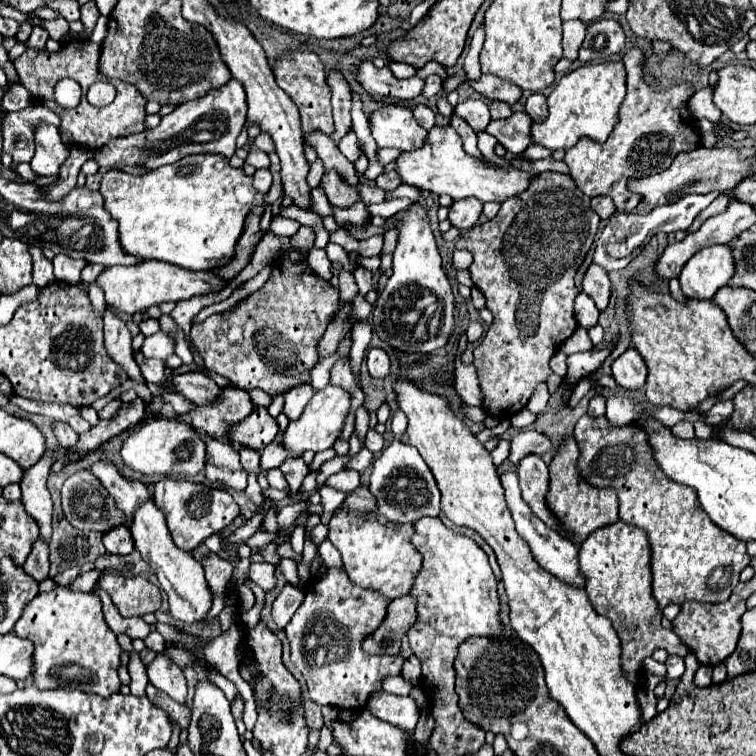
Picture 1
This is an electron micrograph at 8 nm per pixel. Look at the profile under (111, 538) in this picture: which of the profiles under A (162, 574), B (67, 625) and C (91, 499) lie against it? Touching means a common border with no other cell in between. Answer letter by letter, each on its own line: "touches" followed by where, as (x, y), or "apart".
A: touches (131, 537)
B: apart
C: touches (114, 528)

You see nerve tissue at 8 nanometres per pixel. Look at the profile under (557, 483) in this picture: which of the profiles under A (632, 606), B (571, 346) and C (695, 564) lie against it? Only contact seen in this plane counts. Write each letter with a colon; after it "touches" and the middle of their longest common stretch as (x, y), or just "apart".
A: touches (598, 529)
B: apart
C: touches (590, 483)

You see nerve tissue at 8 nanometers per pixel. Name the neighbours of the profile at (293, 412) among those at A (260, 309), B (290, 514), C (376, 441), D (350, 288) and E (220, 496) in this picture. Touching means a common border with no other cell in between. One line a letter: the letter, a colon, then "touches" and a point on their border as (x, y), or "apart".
A: touches (296, 387)
B: apart
C: apart
D: apart
E: apart

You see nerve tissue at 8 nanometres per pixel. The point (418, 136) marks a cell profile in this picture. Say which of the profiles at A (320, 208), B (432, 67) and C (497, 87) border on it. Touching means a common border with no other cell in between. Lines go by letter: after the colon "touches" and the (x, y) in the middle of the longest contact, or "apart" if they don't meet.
A: apart
B: apart
C: apart

